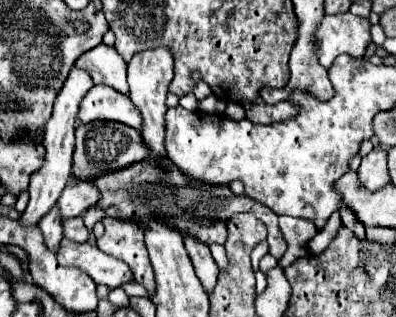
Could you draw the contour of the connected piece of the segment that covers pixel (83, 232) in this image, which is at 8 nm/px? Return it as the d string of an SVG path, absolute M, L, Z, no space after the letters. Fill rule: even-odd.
M77 216L77 218L67 218L63 220L63 236L73 240L73 242L85 242L87 240L87 228L83 224L83 218Z

